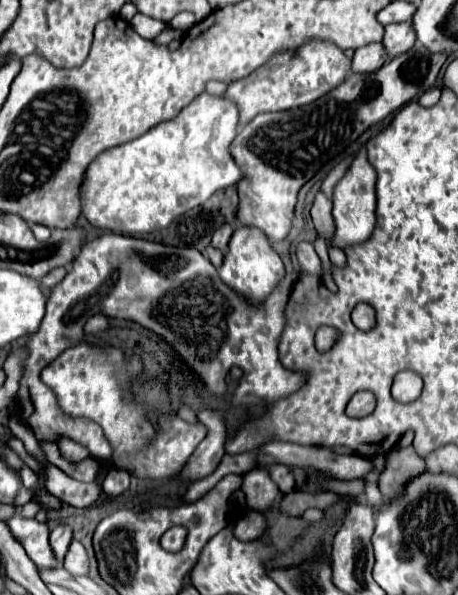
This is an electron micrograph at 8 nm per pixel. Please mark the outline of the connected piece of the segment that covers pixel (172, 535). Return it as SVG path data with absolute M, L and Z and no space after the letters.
M174 525L172 529L168 529L168 531L162 535L160 545L162 545L166 551L176 553L176 551L180 551L180 549L184 547L184 543L186 543L186 535L188 535L188 529L186 529L186 527L182 527L182 525Z

